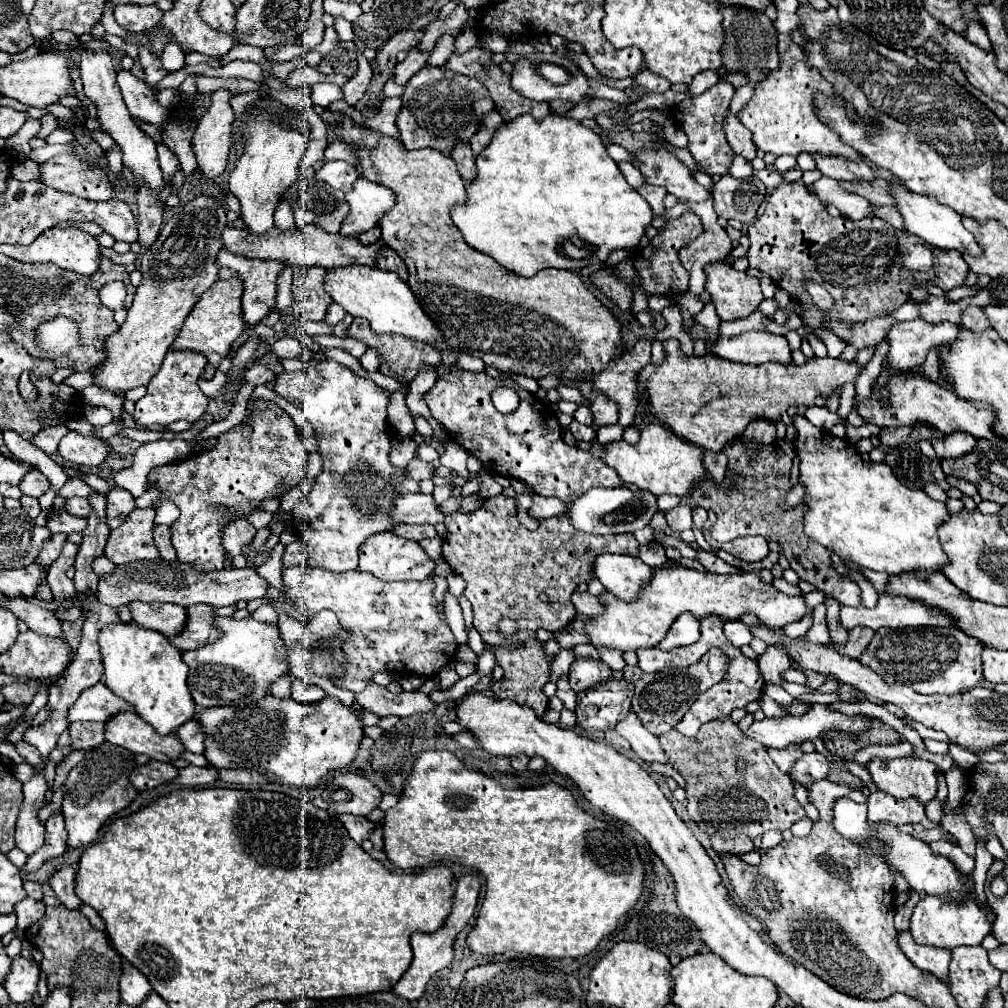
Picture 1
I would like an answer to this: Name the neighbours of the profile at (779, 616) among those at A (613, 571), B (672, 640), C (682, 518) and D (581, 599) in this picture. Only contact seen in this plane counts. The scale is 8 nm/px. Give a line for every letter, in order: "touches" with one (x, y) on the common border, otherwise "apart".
A: touches (638, 597)
B: touches (675, 620)
C: apart
D: touches (606, 608)

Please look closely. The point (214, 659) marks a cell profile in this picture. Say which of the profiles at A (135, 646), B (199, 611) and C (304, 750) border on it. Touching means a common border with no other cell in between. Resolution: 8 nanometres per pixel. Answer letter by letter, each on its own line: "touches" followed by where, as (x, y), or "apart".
A: touches (186, 680)
B: touches (208, 643)
C: touches (233, 705)

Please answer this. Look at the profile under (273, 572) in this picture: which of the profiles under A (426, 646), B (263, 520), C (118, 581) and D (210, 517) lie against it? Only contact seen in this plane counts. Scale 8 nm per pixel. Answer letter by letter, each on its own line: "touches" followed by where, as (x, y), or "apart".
A: touches (282, 580)
B: apart
C: touches (261, 575)
D: apart

